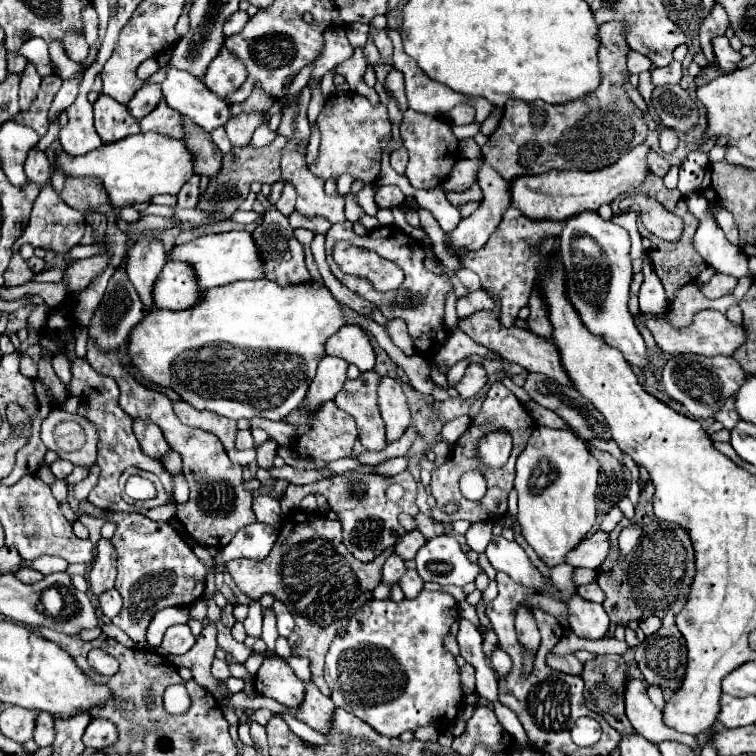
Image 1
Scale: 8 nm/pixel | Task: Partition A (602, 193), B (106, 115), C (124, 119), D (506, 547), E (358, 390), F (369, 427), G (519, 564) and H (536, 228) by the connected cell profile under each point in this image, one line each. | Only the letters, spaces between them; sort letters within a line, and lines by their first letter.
A
B C
D G
E F
H

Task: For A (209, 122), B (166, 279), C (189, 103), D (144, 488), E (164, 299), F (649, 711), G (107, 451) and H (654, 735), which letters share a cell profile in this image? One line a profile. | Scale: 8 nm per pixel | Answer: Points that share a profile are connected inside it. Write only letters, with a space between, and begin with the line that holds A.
A C
B E
D
F H
G

